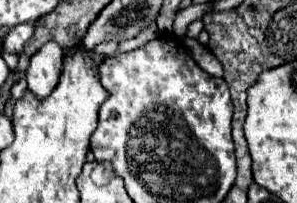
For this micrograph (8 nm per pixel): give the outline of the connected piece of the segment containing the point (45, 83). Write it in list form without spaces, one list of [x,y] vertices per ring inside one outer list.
[[[45,43],[29,61],[27,69],[27,85],[29,91],[37,99],[45,99],[59,83],[59,75],[63,71],[65,51],[55,43]]]

